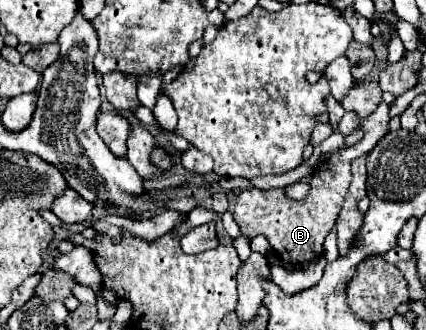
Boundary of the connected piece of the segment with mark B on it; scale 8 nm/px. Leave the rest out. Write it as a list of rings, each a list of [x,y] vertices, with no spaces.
[[[339,149],[321,155],[319,161],[323,165],[313,165],[311,175],[301,179],[309,185],[309,193],[299,201],[285,197],[283,189],[241,189],[241,193],[237,195],[233,219],[241,227],[243,235],[247,239],[253,239],[257,235],[267,237],[271,249],[285,265],[297,265],[321,257],[323,241],[337,221],[339,209],[343,207],[343,197],[351,183],[351,163],[343,163],[339,159]]]

